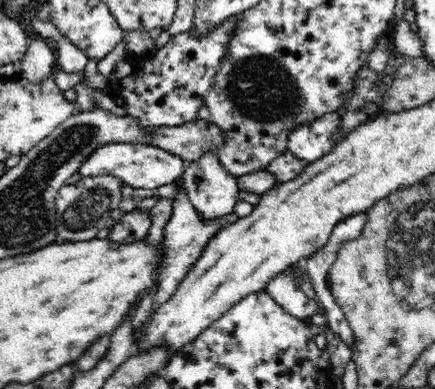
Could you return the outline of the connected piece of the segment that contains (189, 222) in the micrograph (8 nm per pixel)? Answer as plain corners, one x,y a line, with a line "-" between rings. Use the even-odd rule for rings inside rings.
119,180
119,182
119,192
122,199
130,197
144,199
151,196
159,196
172,201
173,212
164,231
163,250
165,250
165,259
159,268
160,284
158,284
158,290
153,295
154,307
156,307
162,304
162,302
166,302
170,299
170,296
174,295
176,288
178,288
180,282
182,282
184,276
186,276
186,272
194,266
198,257
204,252
209,240
224,227
225,221
222,217
204,219
189,201
188,193
186,193
184,186
178,187
178,185
173,183
158,189
146,190
134,189
134,187
126,185
126,183
121,180

